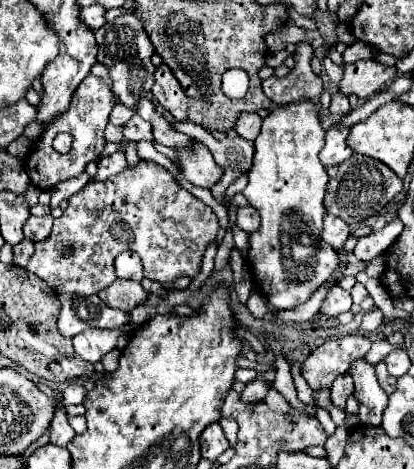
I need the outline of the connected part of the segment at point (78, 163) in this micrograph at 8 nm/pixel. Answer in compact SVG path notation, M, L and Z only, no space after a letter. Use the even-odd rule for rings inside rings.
M88 76L80 88L76 88L76 92L72 94L72 102L68 106L66 112L62 112L60 116L56 116L52 120L52 124L48 124L48 128L44 130L44 134L36 140L28 160L26 160L26 172L32 180L32 184L40 190L50 190L54 188L58 182L78 176L84 172L86 164L90 160L96 160L100 156L100 152L104 150L104 128L108 124L108 114L114 108L116 98L110 90L110 86L96 76ZM60 132L68 132L72 134L72 150L68 154L60 154L54 150L52 142L56 138L56 134Z

